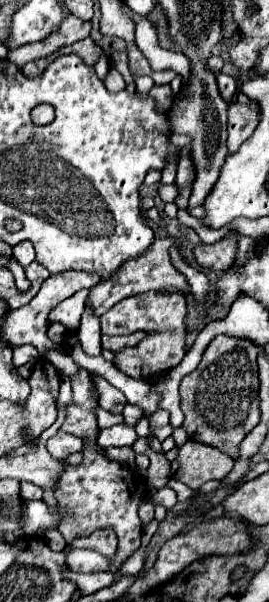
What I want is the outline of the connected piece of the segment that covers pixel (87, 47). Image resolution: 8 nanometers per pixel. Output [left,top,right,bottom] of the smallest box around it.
[55,37,101,65]

